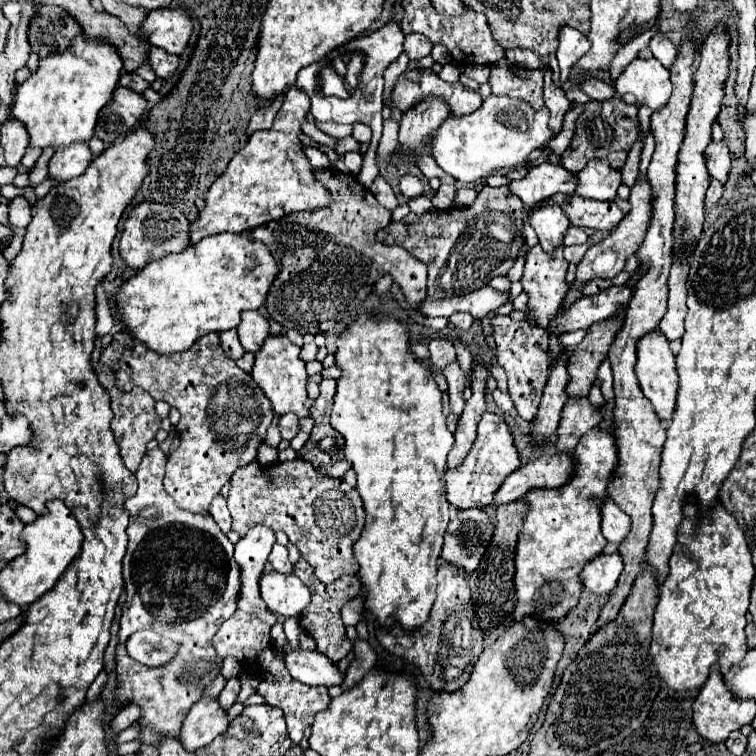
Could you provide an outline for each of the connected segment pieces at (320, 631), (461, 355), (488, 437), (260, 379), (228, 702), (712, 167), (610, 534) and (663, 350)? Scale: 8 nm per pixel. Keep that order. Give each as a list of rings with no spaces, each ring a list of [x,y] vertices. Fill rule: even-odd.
[[[299,558],[299,562],[295,564],[295,570],[293,570],[295,576],[299,576],[303,580],[303,584],[307,584],[307,588],[311,588],[311,594],[313,594],[313,600],[309,604],[309,608],[303,610],[303,616],[299,618],[299,624],[301,628],[313,636],[317,640],[317,650],[323,652],[325,656],[329,656],[331,660],[339,662],[341,658],[345,658],[349,654],[349,650],[353,648],[349,638],[345,636],[345,626],[343,626],[343,620],[341,620],[341,608],[343,604],[347,604],[351,598],[357,596],[361,584],[357,580],[357,576],[341,576],[339,580],[331,582],[331,584],[323,584],[321,580],[317,580],[317,576],[313,574],[313,568],[311,564],[307,564],[307,560]]]
[[[459,338],[454,339],[457,359],[460,367],[466,374],[466,387],[471,385],[471,374],[472,374],[472,354]]]
[[[499,414],[483,416],[479,422],[479,428],[477,428],[477,440],[475,440],[467,460],[459,468],[445,472],[447,500],[453,506],[457,506],[459,510],[475,508],[475,506],[489,506],[499,484],[505,480],[507,474],[515,472],[515,468],[519,468],[519,464],[521,464],[519,454],[517,454],[517,448],[513,444],[513,438],[511,438],[511,432],[509,432],[505,420]]]
[[[269,336],[263,342],[263,348],[255,352],[255,366],[251,370],[251,376],[263,390],[263,394],[271,400],[273,412],[277,416],[283,416],[287,412],[293,412],[299,418],[309,416],[309,396],[305,392],[305,362],[299,358],[299,346],[295,346],[287,336]]]
[[[237,678],[227,680],[227,684],[225,684],[223,692],[221,692],[221,694],[219,694],[219,698],[217,698],[217,700],[219,700],[219,706],[221,706],[223,710],[231,708],[231,706],[233,706],[233,702],[235,702],[237,692],[239,692],[239,680],[237,680]]]
[[[711,142],[705,150],[705,160],[707,160],[709,174],[725,186],[729,170],[731,170],[731,158],[729,158],[729,150],[725,142]]]
[[[613,500],[605,502],[601,516],[603,516],[601,520],[603,536],[613,544],[621,544],[627,532],[631,530],[631,518],[625,512],[621,512],[621,508]]]
[[[653,330],[653,332],[645,334],[639,340],[639,344],[637,344],[635,374],[639,378],[643,394],[651,400],[651,404],[653,404],[655,414],[659,416],[659,420],[669,422],[671,420],[671,412],[673,412],[673,404],[675,404],[675,396],[677,396],[677,390],[679,390],[679,378],[677,378],[675,354],[673,354],[667,338],[659,330]]]

